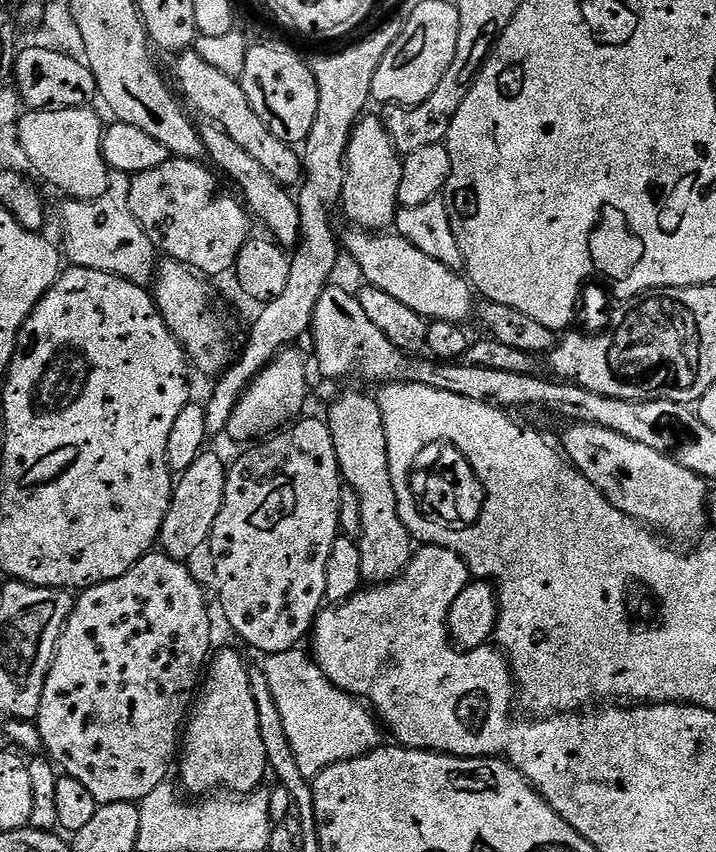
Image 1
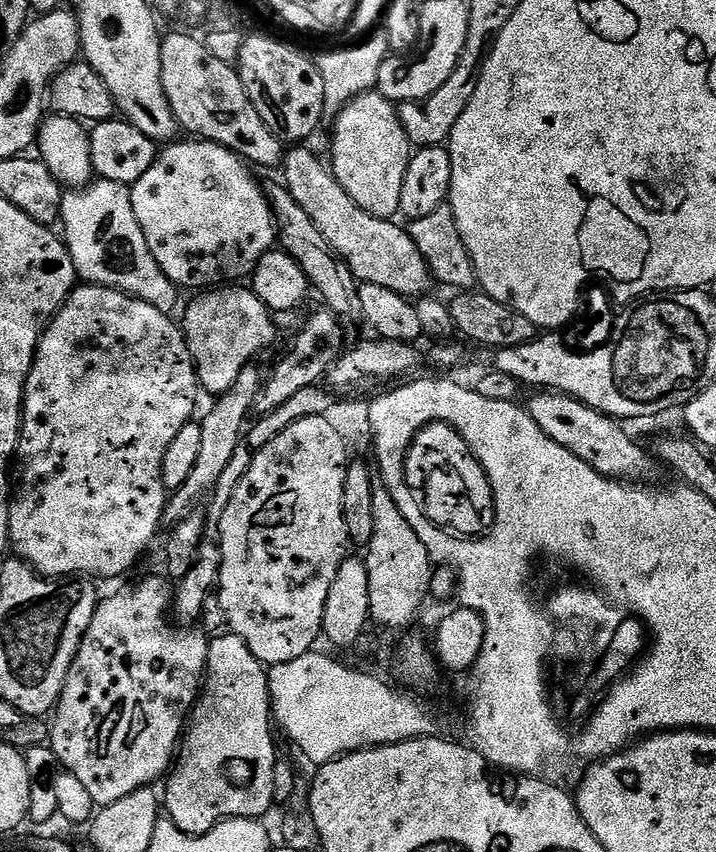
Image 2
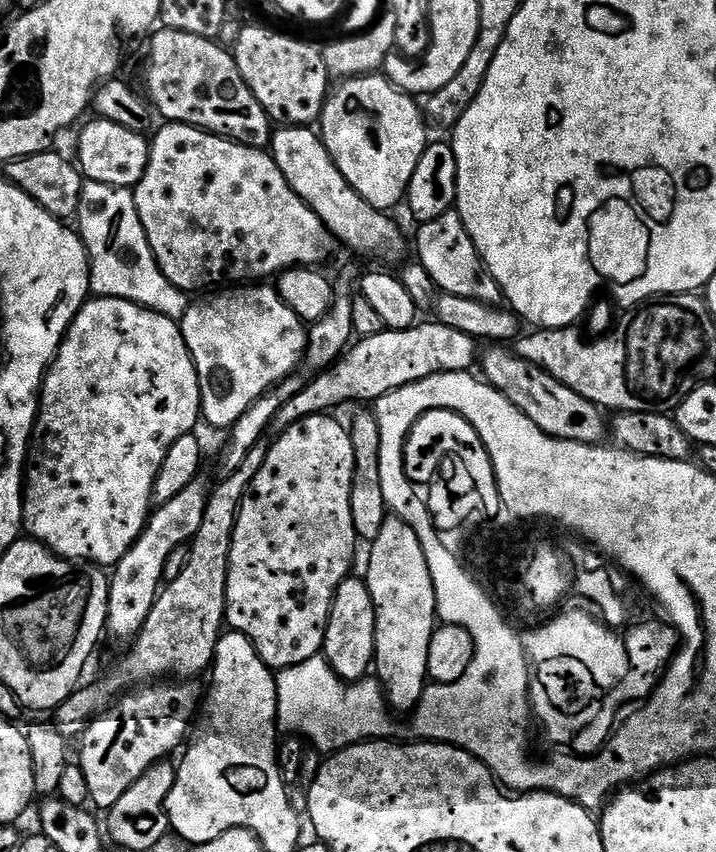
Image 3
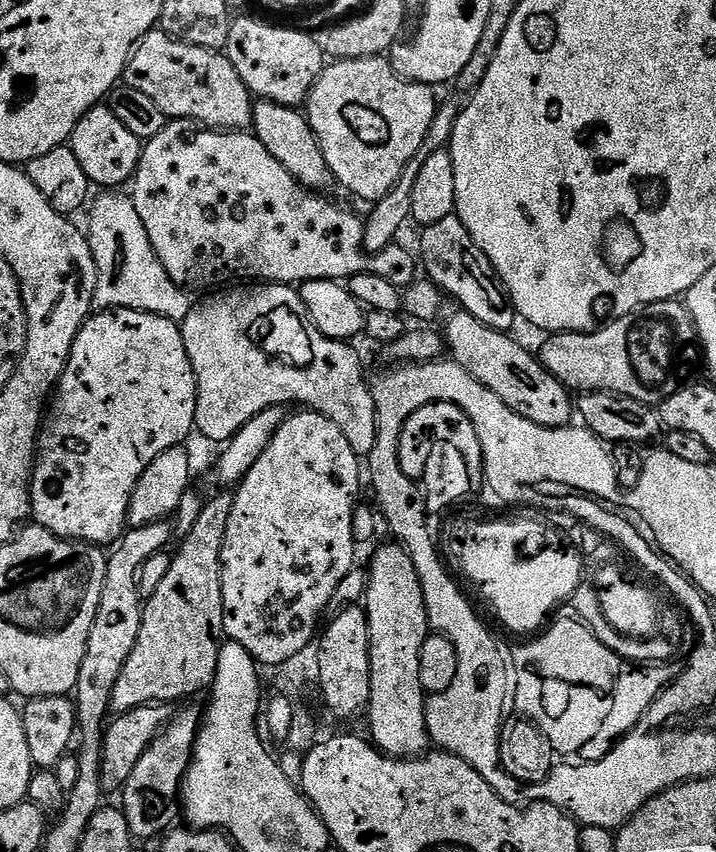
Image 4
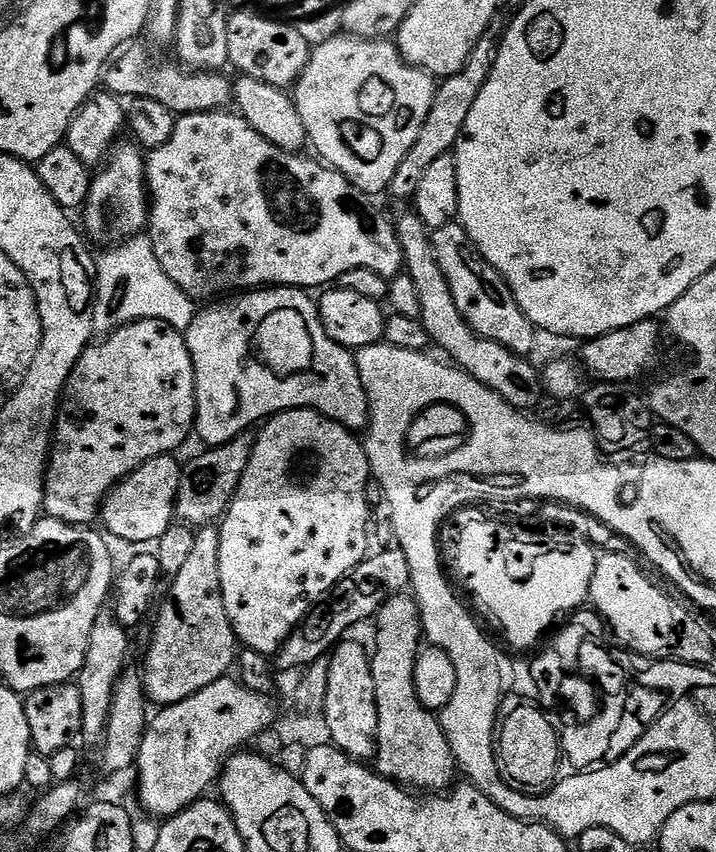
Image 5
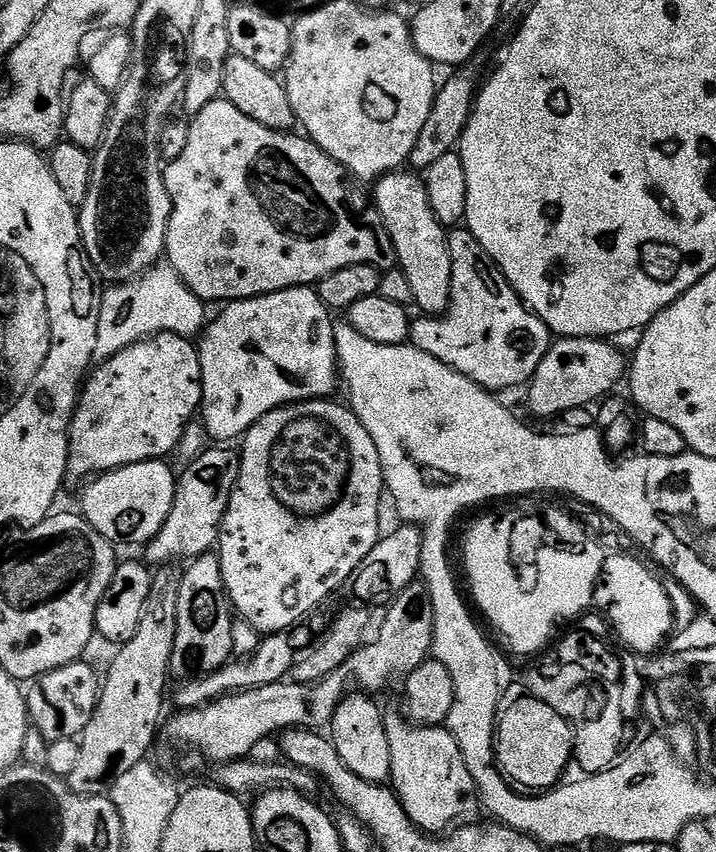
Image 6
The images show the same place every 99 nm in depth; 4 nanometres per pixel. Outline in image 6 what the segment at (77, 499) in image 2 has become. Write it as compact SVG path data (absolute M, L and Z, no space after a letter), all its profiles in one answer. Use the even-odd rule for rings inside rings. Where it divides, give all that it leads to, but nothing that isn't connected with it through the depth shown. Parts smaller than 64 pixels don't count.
M172 330L139 340L124 348L110 359L97 363L80 389L76 412L68 431L67 479L84 480L97 474L112 472L138 462L168 458L172 451L181 447L184 432L193 423L202 404L202 366L197 345L183 340L183 335Z

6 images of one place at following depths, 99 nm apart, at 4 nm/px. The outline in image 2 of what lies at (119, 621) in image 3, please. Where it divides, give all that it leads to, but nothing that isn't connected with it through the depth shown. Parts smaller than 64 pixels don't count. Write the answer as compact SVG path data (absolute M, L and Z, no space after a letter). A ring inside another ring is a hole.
M256 367L244 368L238 374L234 384L230 386L230 390L219 393L215 397L216 405L205 414L204 420L199 421L202 430L202 447L200 447L198 458L194 462L194 470L190 470L190 478L186 478L186 482L182 482L182 486L175 489L168 497L168 502L164 506L163 523L165 525L175 526L178 521L185 520L195 509L192 507L204 495L205 499L213 491L219 480L219 475L229 465L230 458L234 456L235 448L240 445L242 437L245 435L246 425L249 423L248 411L251 413L255 409L258 394L264 388L265 369Z

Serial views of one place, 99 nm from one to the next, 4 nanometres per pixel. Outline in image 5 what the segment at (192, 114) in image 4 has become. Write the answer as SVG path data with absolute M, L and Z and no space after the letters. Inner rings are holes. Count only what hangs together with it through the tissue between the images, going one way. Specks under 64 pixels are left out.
M140 42L125 47L106 72L106 88L112 95L121 98L148 96L152 100L162 102L162 106L177 114L227 109L233 103L232 85L233 81L227 80L220 72L185 70L176 62L152 64L151 54L140 45Z

